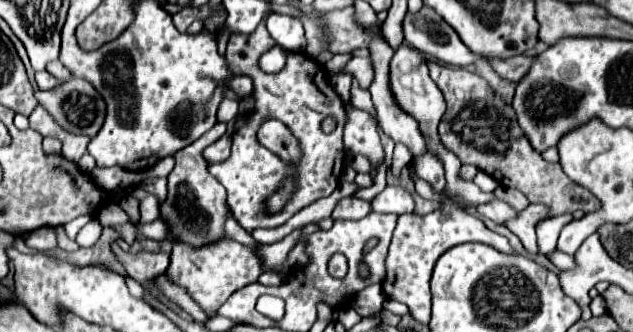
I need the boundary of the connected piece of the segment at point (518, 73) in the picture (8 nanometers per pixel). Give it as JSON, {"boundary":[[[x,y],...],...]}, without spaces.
{"boundary":[[[518,56],[518,58],[510,58],[510,62],[492,62],[494,70],[512,82],[518,82],[526,76],[526,72],[532,68],[532,64],[536,62],[536,56]]]}

